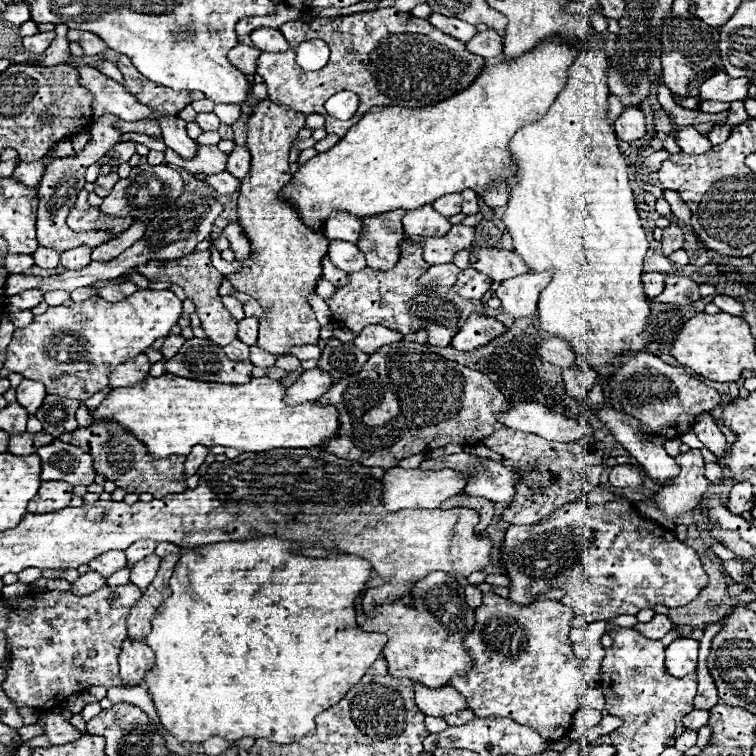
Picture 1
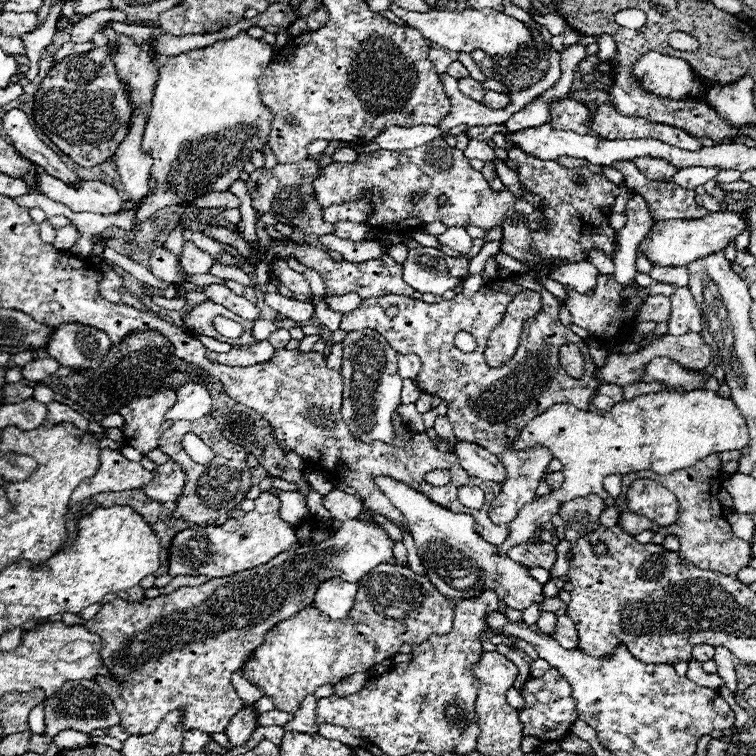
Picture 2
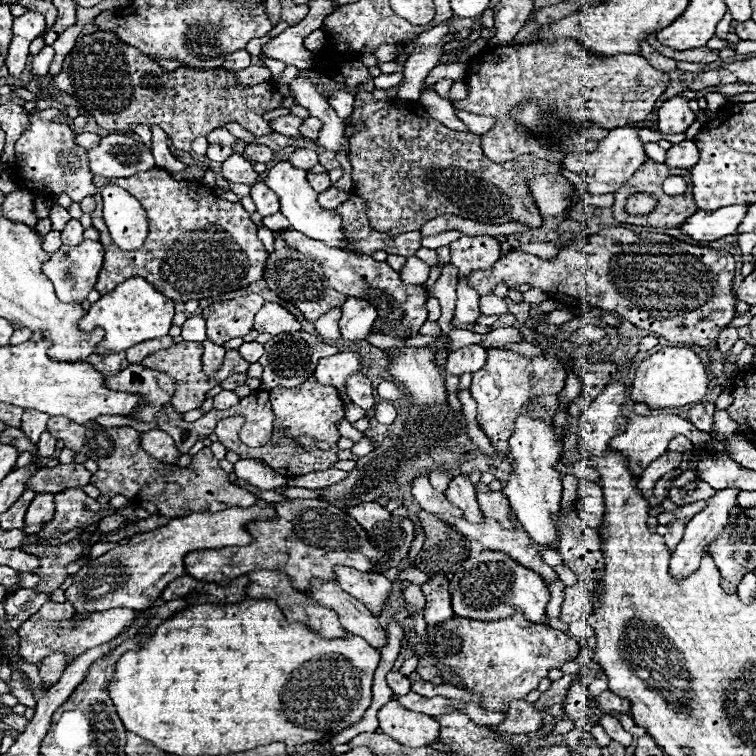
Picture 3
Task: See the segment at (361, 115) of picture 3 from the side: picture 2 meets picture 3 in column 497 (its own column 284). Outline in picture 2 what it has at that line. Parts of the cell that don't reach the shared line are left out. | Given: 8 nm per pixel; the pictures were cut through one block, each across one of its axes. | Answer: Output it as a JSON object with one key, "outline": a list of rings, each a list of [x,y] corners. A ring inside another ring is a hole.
{"outline":[[[310,158],[284,166],[276,164],[274,168],[256,168],[254,172],[250,172],[250,178],[246,180],[248,192],[252,196],[252,206],[258,212],[272,214],[282,224],[300,228],[304,234],[316,234],[316,236],[332,234],[332,224],[324,222],[322,218],[324,208],[316,202],[314,180],[318,178],[318,174],[320,174],[320,166],[316,160]]]}

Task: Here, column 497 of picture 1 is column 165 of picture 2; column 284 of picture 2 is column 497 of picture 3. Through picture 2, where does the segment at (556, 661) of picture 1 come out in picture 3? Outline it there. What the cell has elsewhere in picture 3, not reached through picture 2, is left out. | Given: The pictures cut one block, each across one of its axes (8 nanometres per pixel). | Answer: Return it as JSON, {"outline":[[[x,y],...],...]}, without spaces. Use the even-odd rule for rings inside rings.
{"outline":[[[484,550],[478,558],[468,558],[454,572],[450,594],[454,614],[472,620],[500,620],[512,616],[514,612],[524,612],[530,622],[542,622],[550,598],[550,590],[540,574],[496,550]]]}

